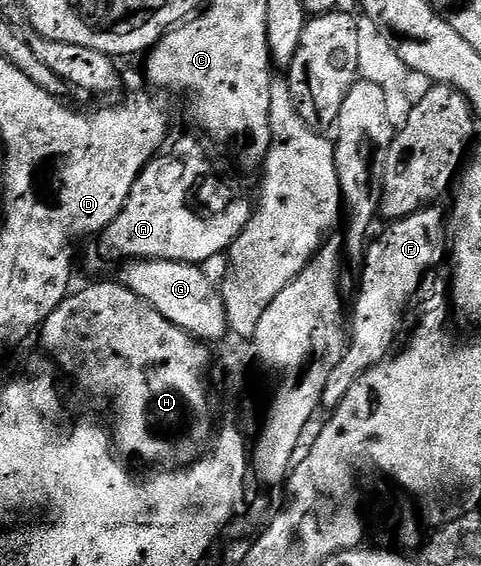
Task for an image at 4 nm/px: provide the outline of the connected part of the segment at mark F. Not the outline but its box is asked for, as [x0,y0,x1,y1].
[325,207,450,397]

